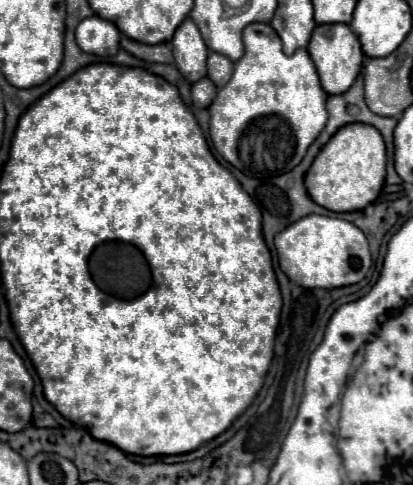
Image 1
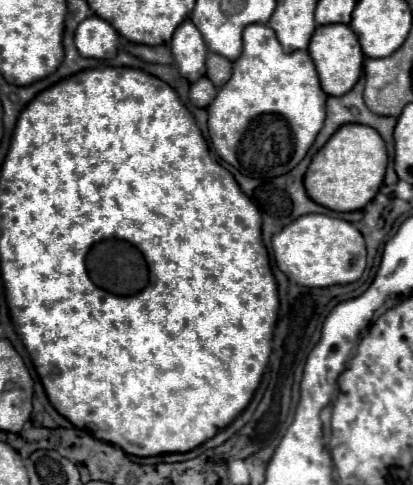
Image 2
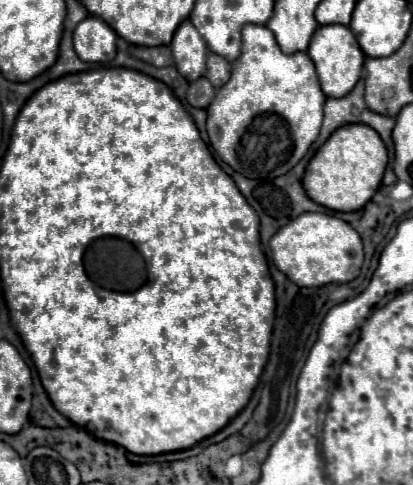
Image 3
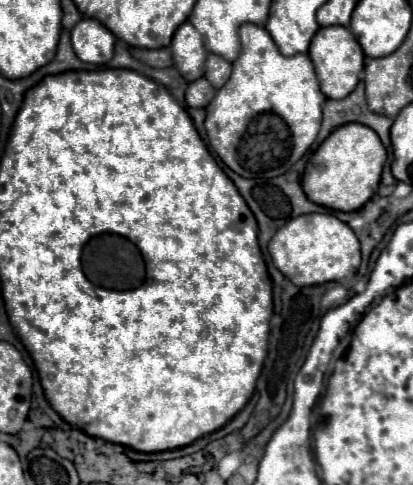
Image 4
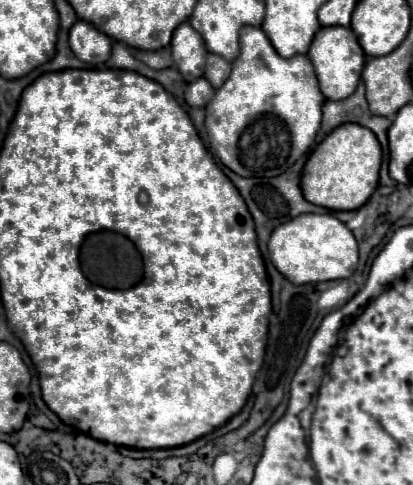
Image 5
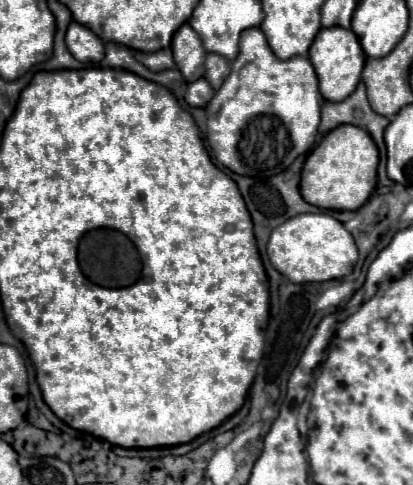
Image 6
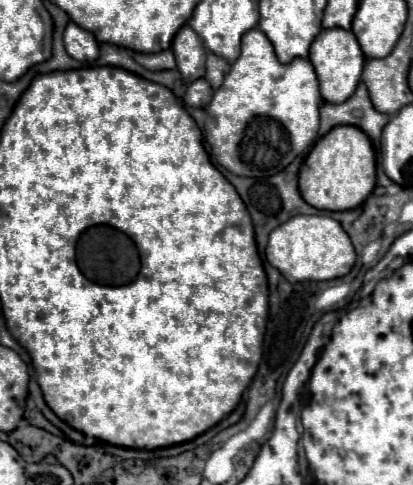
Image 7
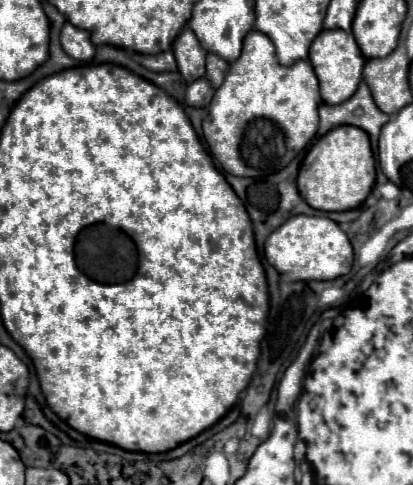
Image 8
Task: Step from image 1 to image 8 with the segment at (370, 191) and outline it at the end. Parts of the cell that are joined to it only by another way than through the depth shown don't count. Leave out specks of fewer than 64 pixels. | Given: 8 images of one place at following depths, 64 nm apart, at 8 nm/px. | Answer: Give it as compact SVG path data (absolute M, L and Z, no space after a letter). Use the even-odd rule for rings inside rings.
M356 126L332 128L306 154L300 174L298 190L302 198L316 210L342 212L358 208L370 194L376 182L376 162L368 134Z

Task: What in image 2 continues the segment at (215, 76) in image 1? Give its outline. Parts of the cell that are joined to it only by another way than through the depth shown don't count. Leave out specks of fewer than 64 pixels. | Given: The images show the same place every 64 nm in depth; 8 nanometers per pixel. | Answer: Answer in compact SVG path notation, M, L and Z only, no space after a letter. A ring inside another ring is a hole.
M212 52L208 56L208 72L206 72L206 76L212 80L212 84L216 88L222 88L228 82L230 74L232 74L232 62L228 58Z

